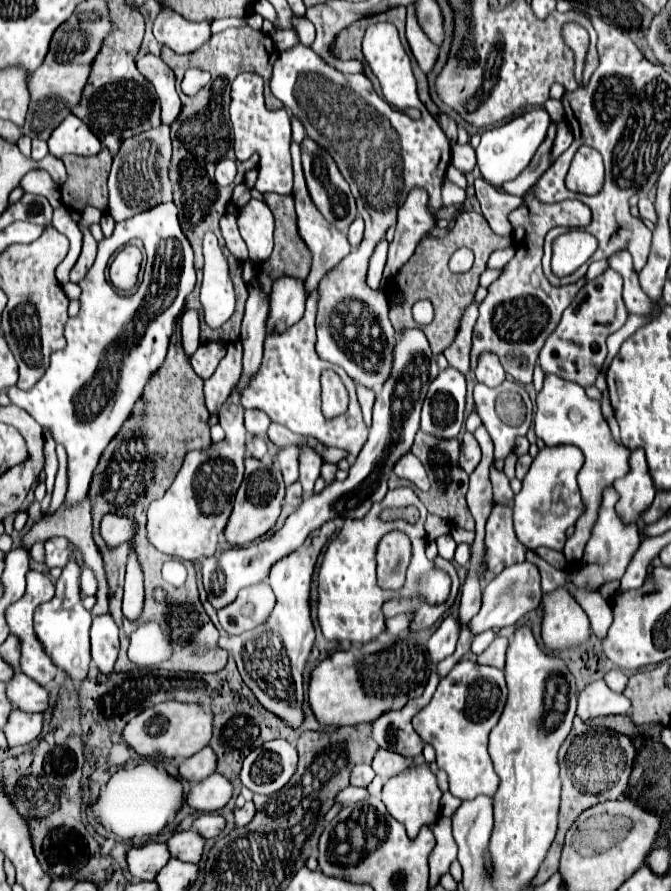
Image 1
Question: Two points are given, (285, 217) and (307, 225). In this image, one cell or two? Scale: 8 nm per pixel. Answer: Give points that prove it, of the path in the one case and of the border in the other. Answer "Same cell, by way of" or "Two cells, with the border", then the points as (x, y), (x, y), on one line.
Two cells, with the border (293, 196), (295, 198), (299, 236), (302, 237), (307, 248), (310, 249), (312, 256), (310, 274), (305, 279)

